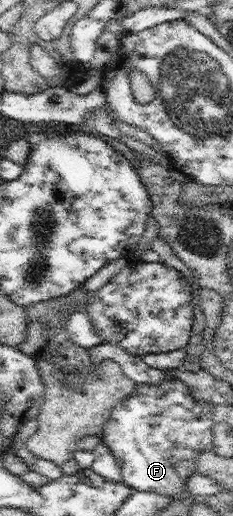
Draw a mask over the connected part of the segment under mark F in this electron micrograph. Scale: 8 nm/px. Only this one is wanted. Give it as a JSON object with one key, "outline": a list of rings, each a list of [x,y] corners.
{"outline":[[[176,378],[176,380],[168,380],[163,384],[140,384],[131,396],[128,396],[123,402],[117,404],[111,409],[110,419],[103,425],[101,432],[101,440],[105,443],[113,456],[116,458],[118,467],[121,469],[122,479],[130,487],[133,487],[137,491],[143,492],[154,492],[162,495],[180,495],[181,493],[186,493],[186,482],[187,479],[195,472],[198,456],[204,450],[211,450],[213,448],[213,424],[214,420],[212,417],[212,410],[215,406],[216,400],[210,400],[209,402],[197,402],[195,397],[192,395],[190,388],[184,383]]]}

